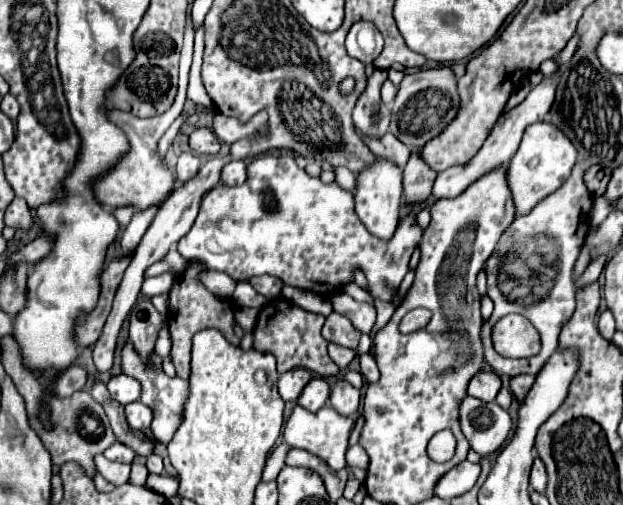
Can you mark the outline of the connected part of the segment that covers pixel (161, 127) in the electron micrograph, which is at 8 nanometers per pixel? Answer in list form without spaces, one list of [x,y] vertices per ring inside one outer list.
[[[188,20],[186,24],[186,34],[184,34],[184,48],[182,48],[182,56],[180,56],[180,84],[178,84],[178,94],[174,98],[174,104],[152,118],[138,118],[130,112],[122,112],[122,110],[110,110],[110,120],[114,120],[116,126],[120,126],[128,140],[130,140],[130,152],[116,164],[116,170],[110,170],[110,174],[98,178],[98,182],[94,184],[94,192],[98,194],[98,200],[112,208],[120,208],[120,206],[130,206],[138,212],[144,212],[152,206],[162,206],[164,200],[174,192],[174,180],[176,176],[170,174],[170,170],[166,170],[160,154],[158,154],[158,140],[164,136],[164,132],[170,128],[170,124],[180,116],[184,102],[186,102],[186,84],[188,84],[188,70],[192,64],[192,52],[194,52],[194,30],[192,30],[192,20]]]

